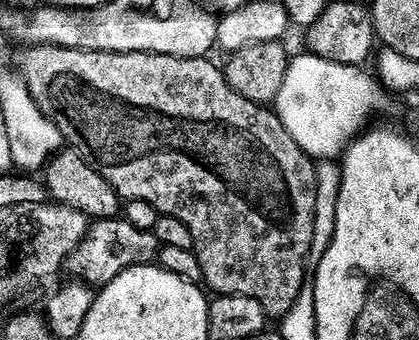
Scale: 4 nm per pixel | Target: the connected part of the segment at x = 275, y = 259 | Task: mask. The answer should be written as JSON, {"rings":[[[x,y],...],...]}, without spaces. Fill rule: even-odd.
{"rings":[[[39,45],[36,47],[26,48],[25,53],[21,53],[17,57],[17,65],[16,68],[19,70],[19,76],[24,81],[27,88],[29,88],[29,93],[33,97],[34,103],[39,107],[39,111],[43,113],[45,118],[49,121],[54,121],[57,125],[58,131],[63,134],[64,140],[66,142],[69,141],[74,150],[80,153],[82,157],[85,158],[85,162],[91,166],[95,171],[99,171],[99,175],[103,175],[103,179],[107,179],[107,183],[111,183],[111,187],[115,189],[117,194],[121,196],[126,202],[129,201],[142,201],[145,205],[150,205],[153,209],[158,209],[157,213],[167,216],[174,217],[175,219],[179,219],[180,223],[185,223],[187,225],[187,230],[191,233],[191,239],[194,240],[193,245],[193,254],[197,256],[199,259],[199,267],[201,268],[201,275],[204,281],[204,284],[209,284],[214,294],[230,297],[231,295],[243,295],[247,299],[255,299],[255,303],[259,303],[263,307],[263,311],[265,312],[266,318],[273,319],[273,317],[277,317],[276,319],[284,319],[293,308],[296,307],[297,302],[301,300],[303,296],[303,290],[301,288],[306,288],[307,285],[307,273],[305,277],[305,264],[310,264],[311,258],[309,252],[311,251],[311,243],[313,242],[313,236],[315,235],[315,203],[317,202],[317,191],[311,191],[311,189],[317,189],[317,168],[315,166],[315,161],[312,157],[309,157],[307,154],[300,149],[299,145],[295,143],[295,139],[288,134],[287,128],[284,127],[283,123],[277,117],[276,112],[272,108],[266,107],[264,105],[256,105],[254,102],[249,102],[247,99],[243,97],[243,95],[239,95],[232,89],[231,86],[228,85],[228,81],[225,78],[222,66],[219,64],[212,65],[212,60],[203,58],[203,57],[172,57],[171,55],[167,55],[166,53],[147,53],[144,51],[138,51],[136,53],[96,53],[93,49],[64,49],[63,47],[59,47],[58,45]],[[283,163],[305,163],[305,165],[314,165],[309,169],[309,175],[311,175],[311,181],[309,183],[299,183],[299,221],[303,221],[303,223],[295,223],[297,219],[295,219],[295,211],[291,211],[291,207],[289,207],[289,215],[287,215],[287,229],[285,229],[285,225],[283,225],[283,203],[291,203],[291,199],[287,201],[287,195],[285,195],[285,201],[283,201]],[[299,233],[307,233],[305,237],[307,237],[307,241],[299,241]]]}

